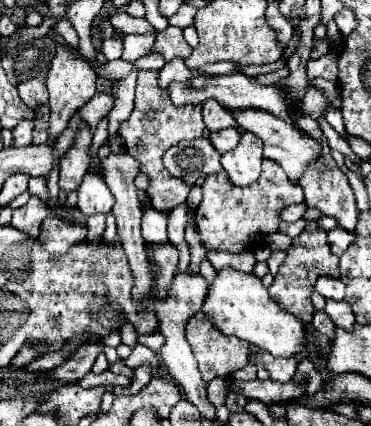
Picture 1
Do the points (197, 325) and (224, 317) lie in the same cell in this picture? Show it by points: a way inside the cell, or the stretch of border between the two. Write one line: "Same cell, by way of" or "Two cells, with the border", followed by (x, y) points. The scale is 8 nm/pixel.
Two cells, with the border (201, 311), (206, 318), (214, 322), (214, 326), (221, 333), (238, 337), (243, 339), (243, 341), (248, 341), (250, 344)

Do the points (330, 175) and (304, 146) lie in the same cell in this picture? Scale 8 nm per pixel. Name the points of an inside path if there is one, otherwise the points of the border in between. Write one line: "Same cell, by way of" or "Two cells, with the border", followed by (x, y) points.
Two cells, with the border (296, 125), (303, 133), (314, 138), (314, 140), (320, 141), (320, 144), (323, 146), (320, 162), (304, 170), (299, 179), (299, 184)

